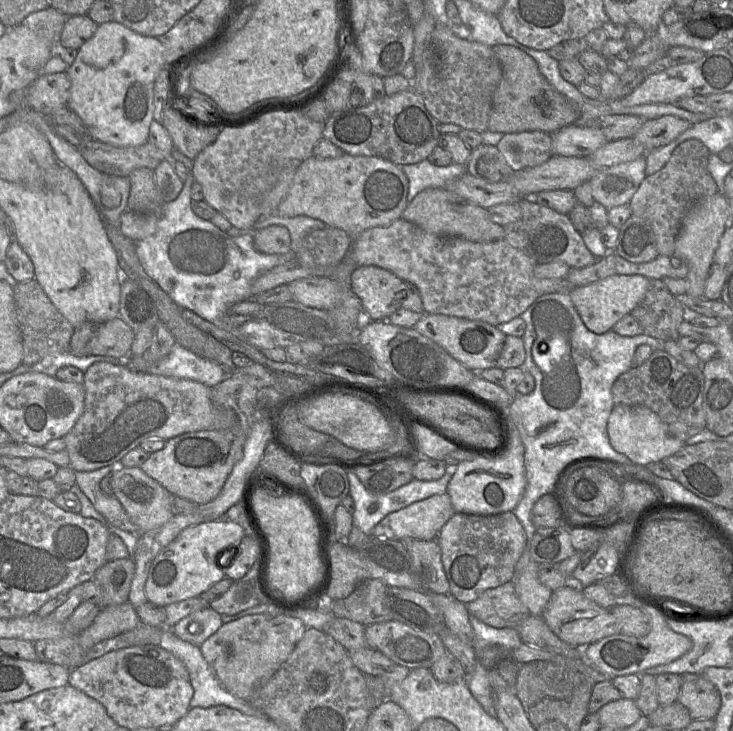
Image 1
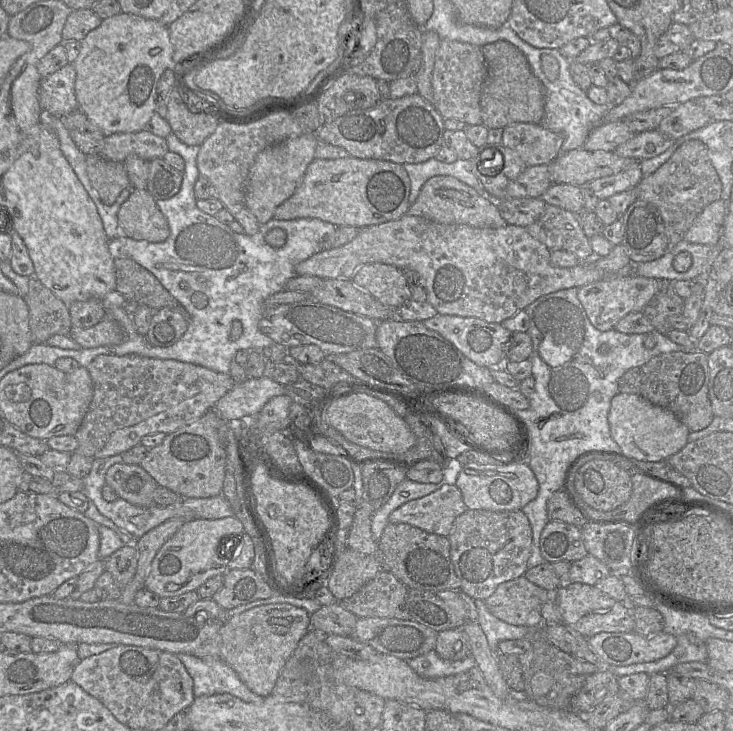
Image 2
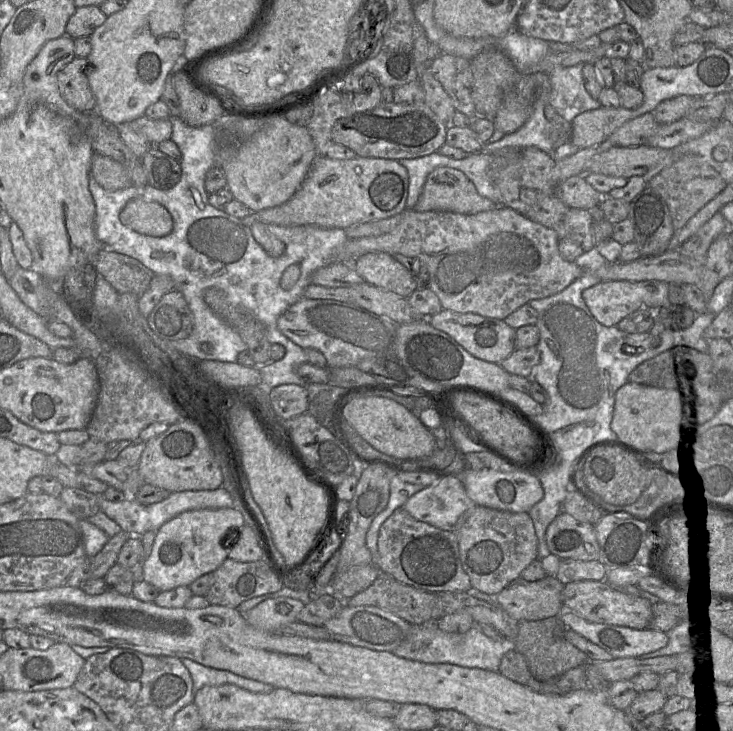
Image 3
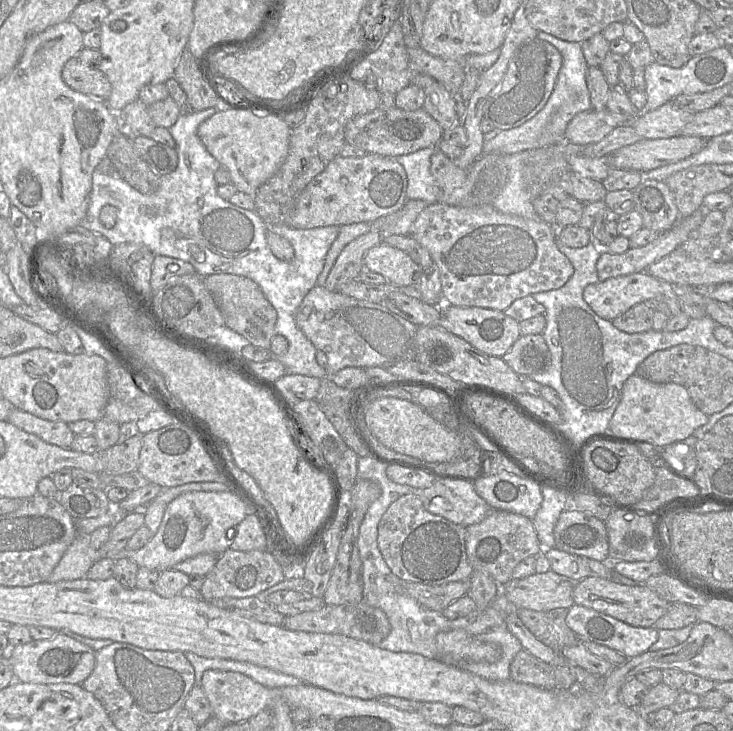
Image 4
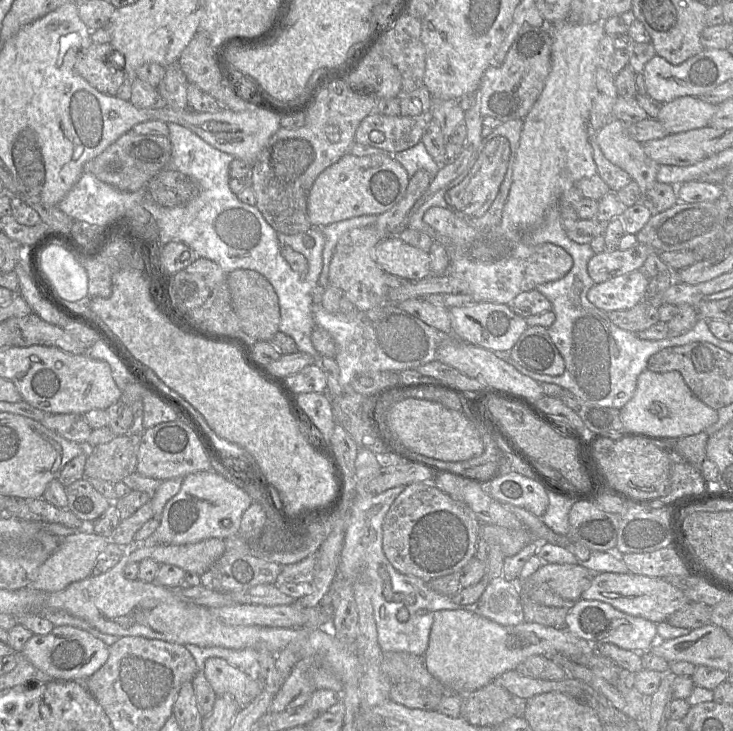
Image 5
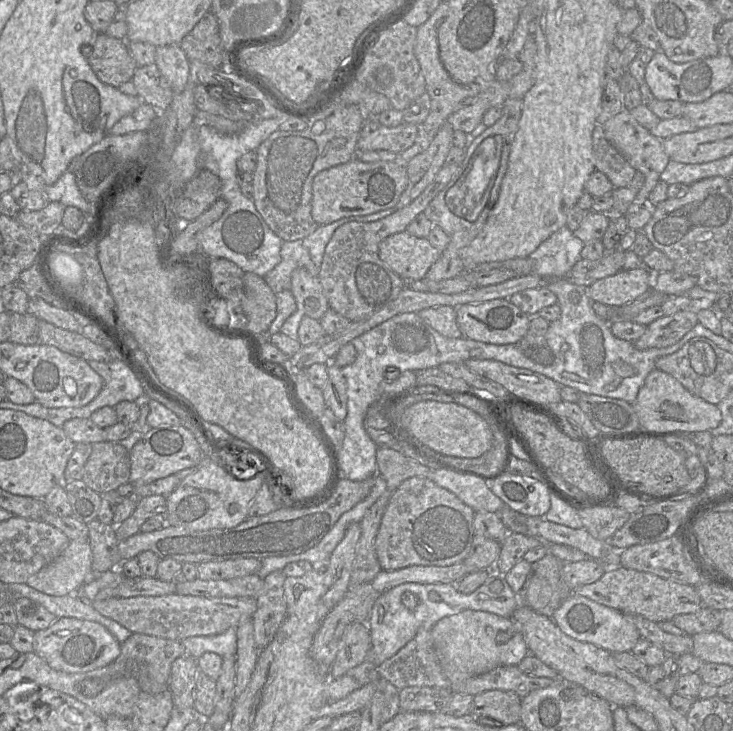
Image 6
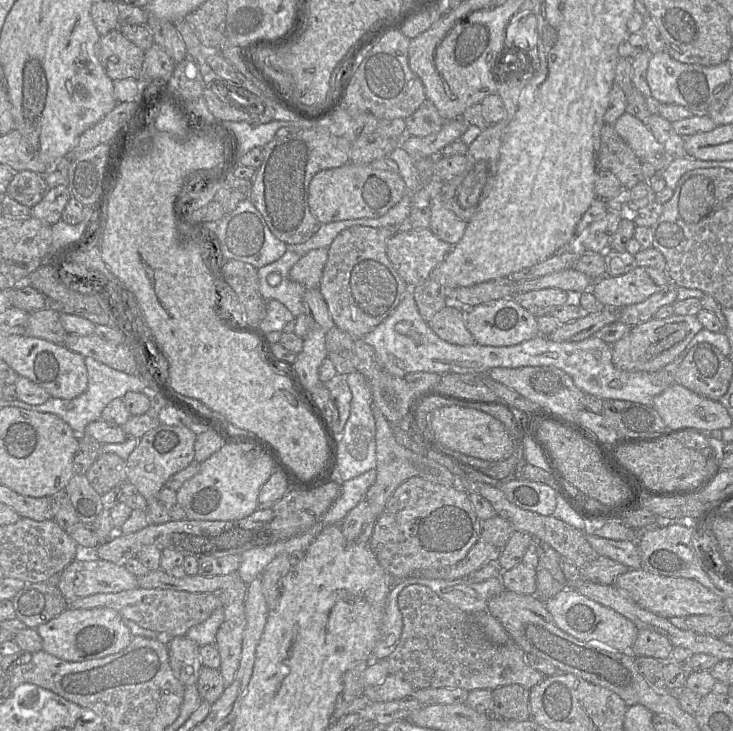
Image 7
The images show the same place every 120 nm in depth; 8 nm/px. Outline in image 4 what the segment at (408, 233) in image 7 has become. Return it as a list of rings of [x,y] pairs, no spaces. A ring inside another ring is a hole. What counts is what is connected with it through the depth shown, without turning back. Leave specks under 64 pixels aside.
[[[386,243],[370,248],[363,261],[365,270],[381,274],[396,286],[416,285],[424,272],[407,253]]]

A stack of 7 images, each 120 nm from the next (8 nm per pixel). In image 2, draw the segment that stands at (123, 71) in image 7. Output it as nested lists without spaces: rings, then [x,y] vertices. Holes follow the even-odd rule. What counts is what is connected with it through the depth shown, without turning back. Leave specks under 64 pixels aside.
[[[71,63],[40,79],[38,99],[47,117],[61,118],[78,110],[75,79],[76,72]]]

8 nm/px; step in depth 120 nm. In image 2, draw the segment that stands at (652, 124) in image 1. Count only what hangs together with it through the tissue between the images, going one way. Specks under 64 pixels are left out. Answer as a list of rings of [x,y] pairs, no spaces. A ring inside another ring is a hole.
[[[689,100],[677,105],[668,116],[663,118],[657,130],[670,139],[677,139],[706,126],[711,121],[711,117],[695,100]]]

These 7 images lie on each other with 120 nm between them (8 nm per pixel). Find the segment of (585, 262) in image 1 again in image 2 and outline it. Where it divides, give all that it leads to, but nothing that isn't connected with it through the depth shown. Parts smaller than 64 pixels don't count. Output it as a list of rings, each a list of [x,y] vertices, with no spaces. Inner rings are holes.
[[[546,203],[542,215],[525,228],[550,251],[565,250],[576,255],[580,261],[593,253],[590,239],[579,223],[578,214],[563,208]]]

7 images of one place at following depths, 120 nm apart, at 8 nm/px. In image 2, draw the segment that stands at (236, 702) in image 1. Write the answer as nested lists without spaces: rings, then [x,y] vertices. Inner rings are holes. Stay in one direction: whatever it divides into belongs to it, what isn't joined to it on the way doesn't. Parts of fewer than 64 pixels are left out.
[[[175,655],[193,679],[195,698],[228,693],[247,703],[261,704],[264,702],[265,698],[249,690],[237,673],[220,657]]]

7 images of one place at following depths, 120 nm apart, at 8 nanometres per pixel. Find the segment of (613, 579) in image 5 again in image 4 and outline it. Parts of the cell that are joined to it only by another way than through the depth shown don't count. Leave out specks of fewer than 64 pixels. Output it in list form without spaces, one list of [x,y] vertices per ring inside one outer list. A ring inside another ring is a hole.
[[[594,574],[575,582],[572,596],[574,604],[594,609],[629,625],[645,628],[654,627],[657,620],[667,612],[672,604],[660,597],[645,583],[625,585]]]

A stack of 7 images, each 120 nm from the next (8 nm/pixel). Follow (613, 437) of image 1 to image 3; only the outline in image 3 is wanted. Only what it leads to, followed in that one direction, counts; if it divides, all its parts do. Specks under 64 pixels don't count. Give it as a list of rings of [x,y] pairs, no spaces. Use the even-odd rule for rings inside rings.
[[[627,381],[615,393],[610,423],[617,436],[614,440],[621,448],[638,456],[680,448],[688,441],[689,433],[701,424],[688,403],[672,390]]]

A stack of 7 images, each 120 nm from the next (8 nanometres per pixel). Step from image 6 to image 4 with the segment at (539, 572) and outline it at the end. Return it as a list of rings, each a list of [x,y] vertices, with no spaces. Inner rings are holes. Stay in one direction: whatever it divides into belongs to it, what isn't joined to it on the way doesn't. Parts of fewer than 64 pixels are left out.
[[[568,608],[549,611],[518,609],[518,616],[528,630],[543,644],[559,652],[578,641],[578,637],[566,624],[567,614]]]

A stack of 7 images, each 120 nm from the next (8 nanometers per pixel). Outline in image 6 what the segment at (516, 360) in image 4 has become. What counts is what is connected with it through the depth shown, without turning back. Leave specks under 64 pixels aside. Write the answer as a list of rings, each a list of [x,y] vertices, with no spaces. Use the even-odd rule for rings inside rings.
[[[538,315],[531,316],[528,331],[519,341],[523,354],[542,365],[551,365],[554,361],[554,354],[545,339],[549,325],[546,319]]]

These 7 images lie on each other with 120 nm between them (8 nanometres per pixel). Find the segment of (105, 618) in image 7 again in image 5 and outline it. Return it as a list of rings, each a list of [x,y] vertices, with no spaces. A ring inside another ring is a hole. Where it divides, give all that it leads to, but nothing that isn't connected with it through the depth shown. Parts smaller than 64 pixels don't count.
[[[62,625],[46,635],[33,634],[21,654],[53,680],[85,682],[107,661],[109,646],[83,629]]]

